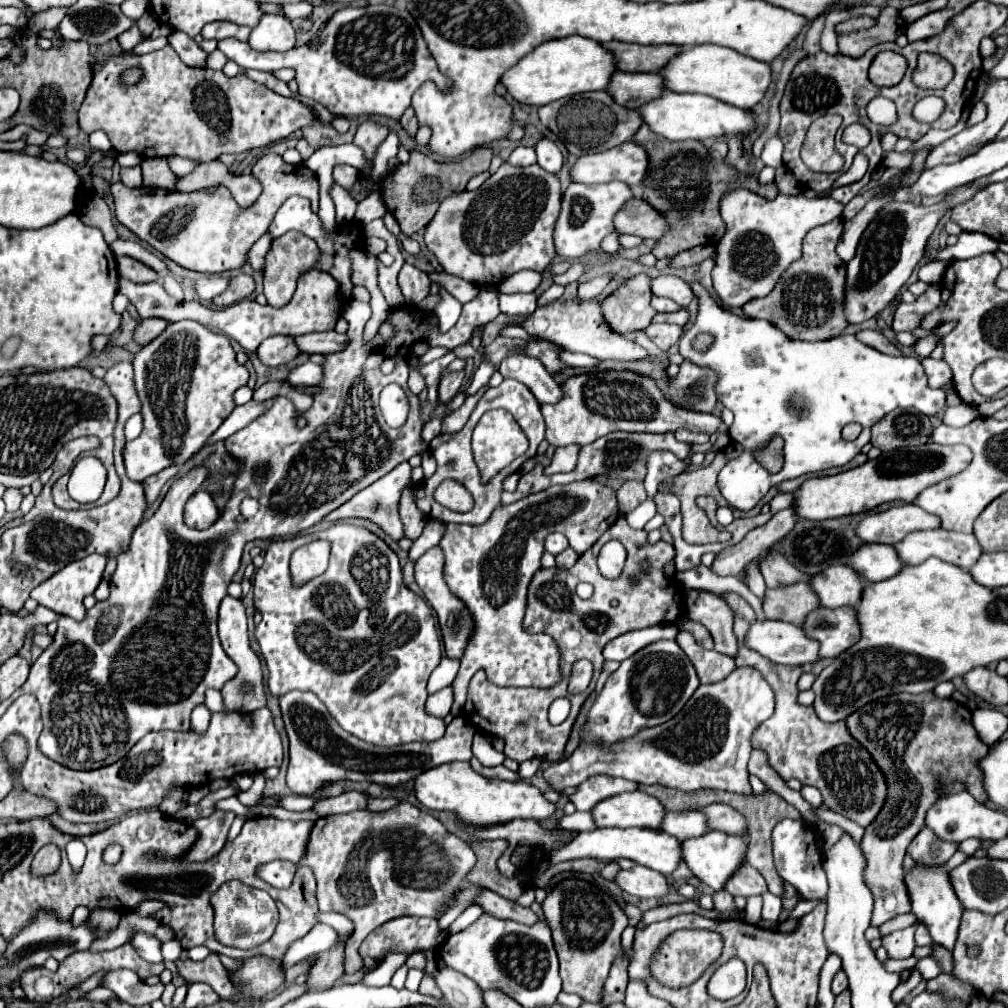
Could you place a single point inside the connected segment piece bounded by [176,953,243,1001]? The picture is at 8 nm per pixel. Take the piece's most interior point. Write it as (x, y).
(211, 971)

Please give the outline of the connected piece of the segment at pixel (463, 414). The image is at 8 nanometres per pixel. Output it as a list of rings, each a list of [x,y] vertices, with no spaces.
[[[478,391],[478,393],[472,395],[472,397],[466,397],[466,401],[462,403],[462,407],[460,407],[458,411],[450,413],[450,415],[444,419],[444,423],[442,423],[442,433],[454,433],[454,431],[458,431],[458,429],[468,421],[468,417],[470,417],[470,413],[474,411],[474,407],[476,407],[476,403],[478,403],[480,397],[482,397],[482,391]]]

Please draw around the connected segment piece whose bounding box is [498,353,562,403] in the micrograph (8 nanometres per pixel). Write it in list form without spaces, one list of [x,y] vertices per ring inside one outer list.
[[[508,353],[502,359],[498,371],[504,377],[522,381],[540,403],[556,403],[562,397],[560,385],[550,377],[544,365],[534,357],[528,357],[524,353]]]

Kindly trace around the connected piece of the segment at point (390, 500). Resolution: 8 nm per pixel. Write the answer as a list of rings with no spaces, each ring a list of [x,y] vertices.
[[[400,463],[396,469],[392,469],[388,475],[384,475],[382,479],[378,479],[376,483],[372,483],[370,487],[362,489],[360,493],[356,493],[350,501],[346,501],[344,505],[340,505],[338,509],[334,509],[332,513],[328,513],[324,517],[324,521],[340,521],[340,519],[350,519],[350,517],[358,517],[358,519],[368,519],[372,523],[376,523],[390,539],[398,541],[404,537],[402,531],[402,521],[398,515],[398,501],[400,501],[400,493],[404,491],[404,485],[408,485],[408,481],[412,481],[410,477],[412,467],[408,463]]]

